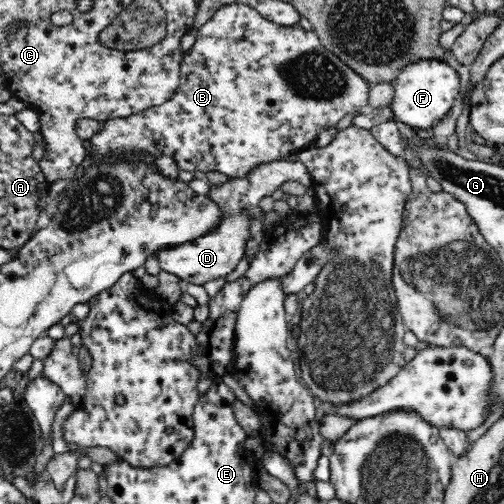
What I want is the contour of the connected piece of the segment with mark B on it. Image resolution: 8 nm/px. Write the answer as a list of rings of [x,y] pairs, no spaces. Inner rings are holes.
[[[228,4],[222,6],[220,9],[216,10],[214,14],[212,14],[212,18],[208,20],[208,22],[204,22],[198,29],[195,43],[188,50],[188,52],[184,53],[182,56],[182,60],[180,60],[180,80],[178,82],[178,86],[176,86],[176,90],[174,90],[174,94],[164,104],[160,104],[160,106],[150,107],[146,110],[139,111],[138,114],[131,114],[126,118],[114,118],[106,121],[100,121],[100,126],[96,132],[96,134],[92,135],[92,138],[89,138],[90,146],[91,146],[91,158],[93,161],[110,161],[110,160],[122,160],[122,158],[138,158],[138,156],[143,156],[143,158],[160,158],[160,157],[170,157],[176,161],[176,165],[178,165],[178,169],[185,170],[186,172],[190,172],[194,174],[197,170],[200,172],[208,172],[208,171],[216,171],[221,172],[222,174],[228,176],[230,179],[243,179],[249,172],[252,172],[258,165],[263,165],[269,162],[279,161],[284,158],[288,158],[289,155],[293,153],[298,153],[299,151],[305,151],[312,146],[315,146],[316,141],[318,140],[318,136],[320,136],[320,132],[324,132],[324,130],[328,130],[329,128],[334,128],[339,120],[342,120],[344,116],[348,116],[350,114],[351,118],[363,112],[363,110],[367,110],[369,108],[369,90],[371,87],[371,83],[368,82],[365,78],[362,78],[351,66],[348,66],[341,58],[338,58],[333,52],[330,52],[318,38],[318,35],[314,32],[314,30],[305,30],[300,27],[298,24],[294,24],[294,26],[282,26],[276,24],[275,22],[270,22],[268,19],[262,18],[260,13],[253,9],[251,5],[246,4]]]

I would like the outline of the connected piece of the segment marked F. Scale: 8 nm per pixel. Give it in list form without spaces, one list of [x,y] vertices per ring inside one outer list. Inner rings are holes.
[[[444,59],[412,62],[404,66],[392,83],[395,90],[390,102],[393,118],[417,130],[435,127],[452,108],[456,96],[460,93],[460,75]]]

